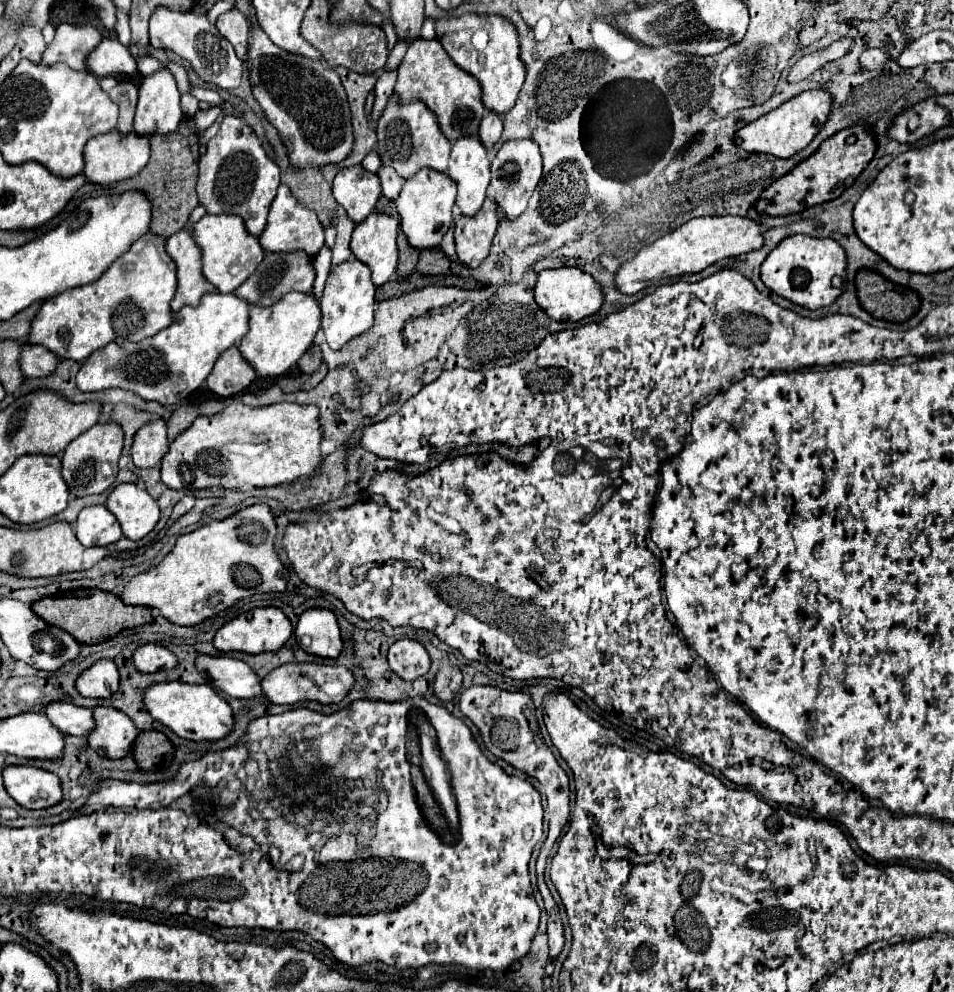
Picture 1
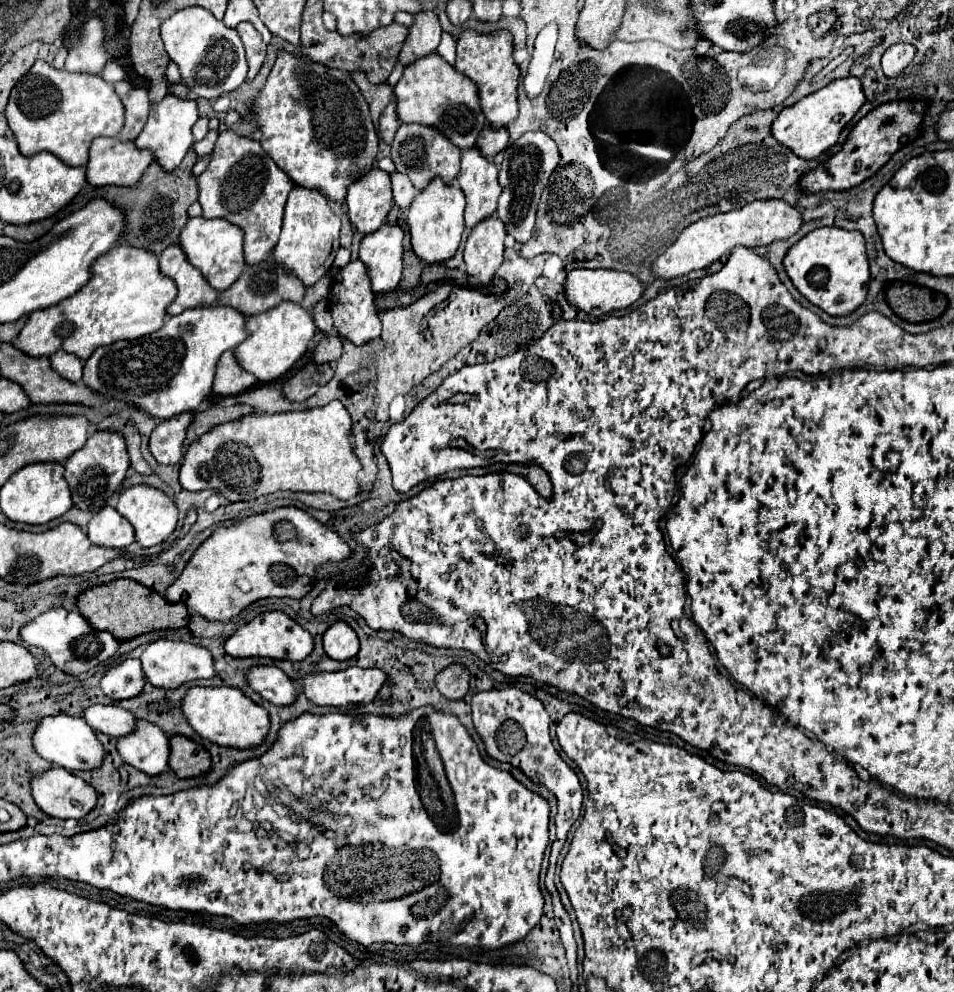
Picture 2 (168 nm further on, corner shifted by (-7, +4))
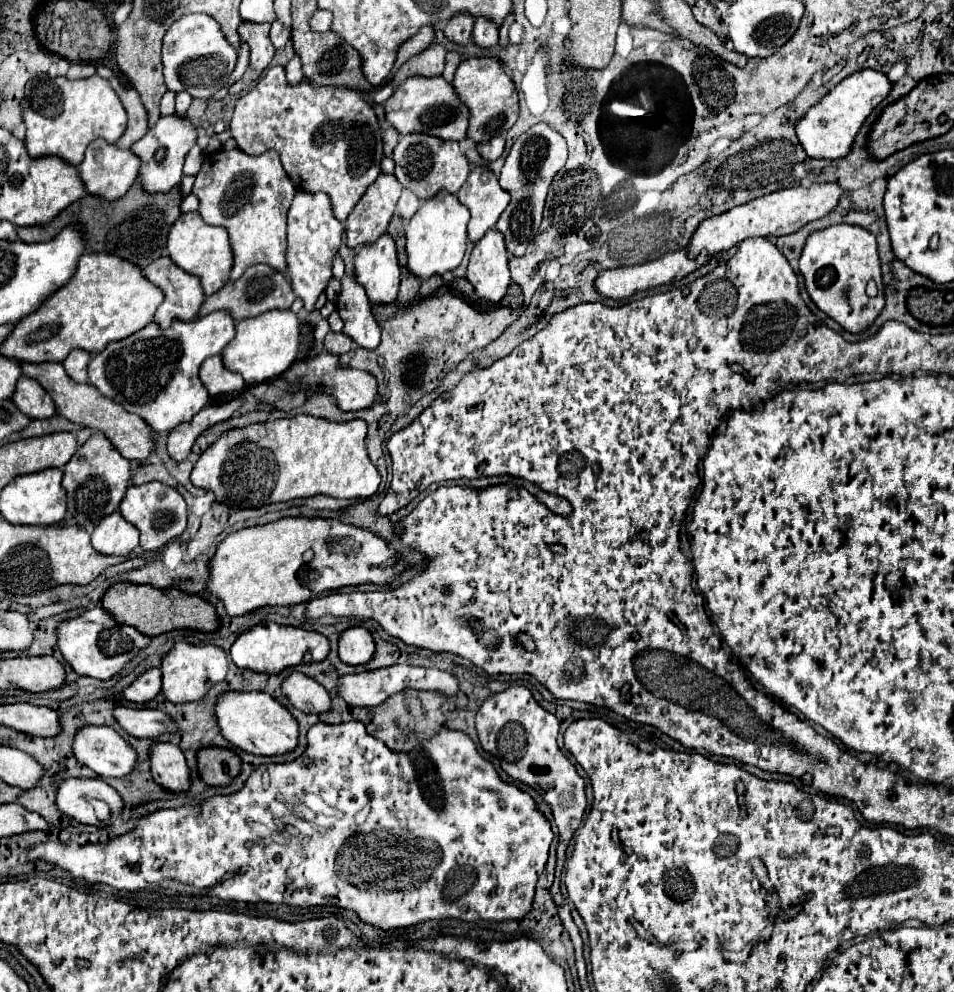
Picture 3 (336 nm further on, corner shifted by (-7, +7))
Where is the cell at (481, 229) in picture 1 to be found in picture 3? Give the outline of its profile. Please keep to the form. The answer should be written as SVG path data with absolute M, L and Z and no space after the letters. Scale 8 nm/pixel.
M496 228L474 244L466 278L472 282L478 296L488 302L500 302L506 294L510 284L508 252L504 236Z

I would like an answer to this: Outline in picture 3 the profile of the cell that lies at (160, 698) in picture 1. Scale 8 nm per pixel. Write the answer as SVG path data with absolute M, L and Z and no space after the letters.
M222 692L214 706L214 716L218 720L220 734L234 744L236 748L248 754L274 756L286 754L296 748L298 742L298 724L290 712L278 704L272 696L264 692Z

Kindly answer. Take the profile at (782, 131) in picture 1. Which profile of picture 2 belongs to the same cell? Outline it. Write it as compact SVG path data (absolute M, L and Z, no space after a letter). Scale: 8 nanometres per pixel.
M858 77L836 79L828 83L824 89L804 97L796 105L782 109L778 119L772 123L772 135L786 147L790 147L802 159L816 159L830 147L838 143L840 131L850 123L850 119L860 111L864 105L866 95L862 89L862 81Z

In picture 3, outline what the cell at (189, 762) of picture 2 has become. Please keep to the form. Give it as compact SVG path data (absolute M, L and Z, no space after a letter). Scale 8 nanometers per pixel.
M200 748L196 752L196 762L200 778L212 786L226 786L240 772L240 758L228 748Z

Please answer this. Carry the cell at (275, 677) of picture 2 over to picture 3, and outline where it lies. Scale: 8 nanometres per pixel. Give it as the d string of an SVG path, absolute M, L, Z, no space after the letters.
M292 672L282 682L282 694L290 704L302 712L326 712L330 708L330 694L312 678L300 672Z

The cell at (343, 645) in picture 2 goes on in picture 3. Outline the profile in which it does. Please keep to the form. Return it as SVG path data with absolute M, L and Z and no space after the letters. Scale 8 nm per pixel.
M348 628L338 638L338 656L346 664L366 664L374 656L374 640L366 628Z

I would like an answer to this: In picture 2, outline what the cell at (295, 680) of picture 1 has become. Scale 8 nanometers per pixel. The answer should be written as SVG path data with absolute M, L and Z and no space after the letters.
M350 667L346 671L308 675L296 683L300 685L300 691L318 705L348 707L372 703L386 683L386 673L380 669Z

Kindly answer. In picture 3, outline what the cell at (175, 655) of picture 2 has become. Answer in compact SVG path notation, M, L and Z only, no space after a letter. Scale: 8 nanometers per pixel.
M176 642L160 662L162 670L162 694L170 702L194 702L200 700L216 682L222 682L228 672L228 654L218 646L196 646L188 642Z

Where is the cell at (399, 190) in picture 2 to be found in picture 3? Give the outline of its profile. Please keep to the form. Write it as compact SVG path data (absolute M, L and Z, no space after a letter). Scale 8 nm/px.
M404 188L402 196L398 200L398 206L396 206L396 214L402 216L404 220L410 220L416 214L416 210L420 208L420 204L422 204L420 198L414 192L410 192L408 188Z

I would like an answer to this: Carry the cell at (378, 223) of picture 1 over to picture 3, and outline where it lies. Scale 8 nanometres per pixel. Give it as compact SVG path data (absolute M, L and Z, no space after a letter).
M382 234L376 242L366 244L356 254L354 274L366 288L372 304L388 304L396 300L400 286L400 266L396 244L390 234Z

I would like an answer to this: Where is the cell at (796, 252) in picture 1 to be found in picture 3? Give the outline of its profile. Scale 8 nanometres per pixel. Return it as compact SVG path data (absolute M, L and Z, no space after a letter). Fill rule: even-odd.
M836 224L812 232L802 248L798 268L812 302L848 332L866 330L884 306L876 238L872 232L862 230L860 226ZM868 280L874 280L880 288L880 294L876 298L870 298L864 292Z

